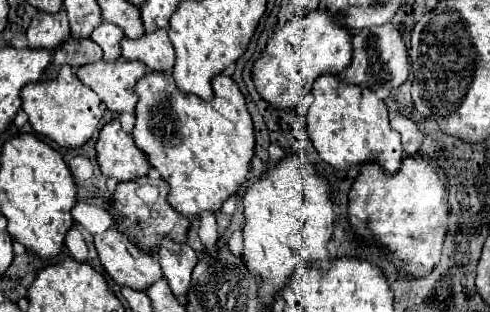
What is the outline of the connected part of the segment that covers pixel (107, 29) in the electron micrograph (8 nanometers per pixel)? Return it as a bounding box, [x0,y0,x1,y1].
[91,22,123,62]

